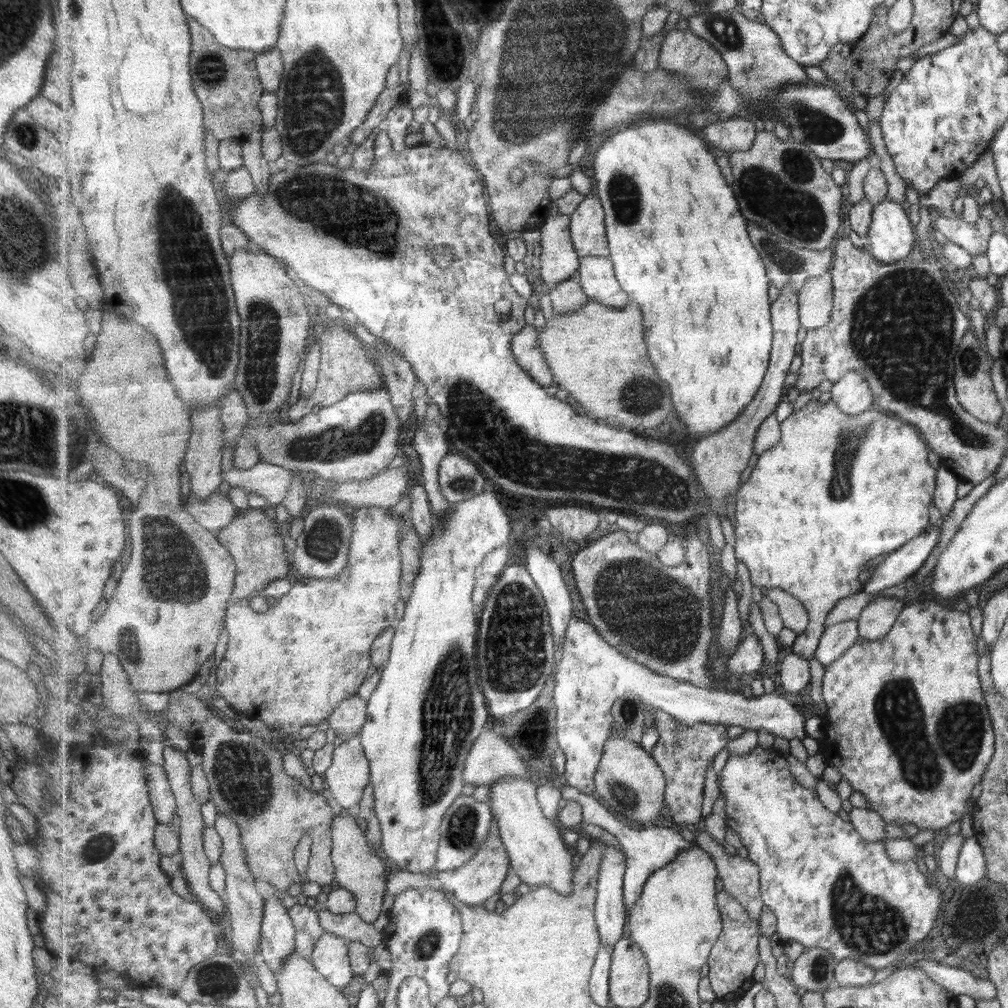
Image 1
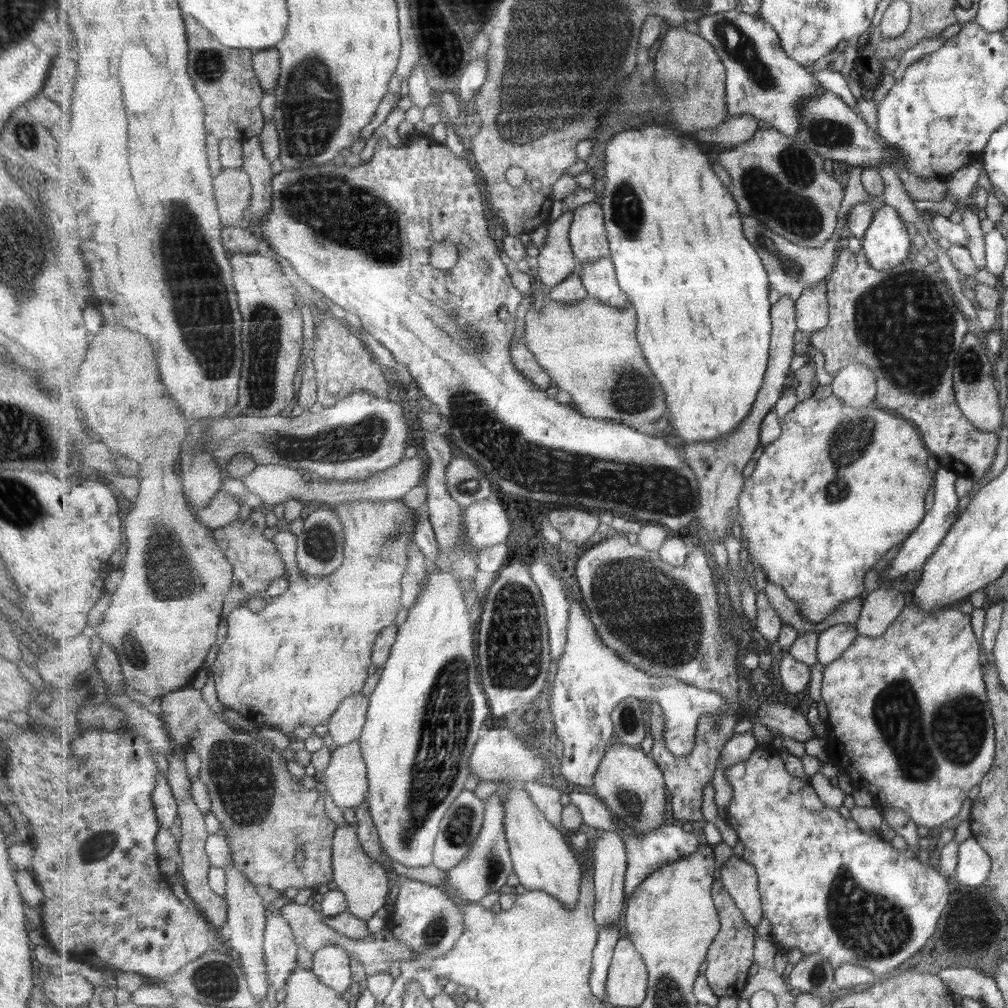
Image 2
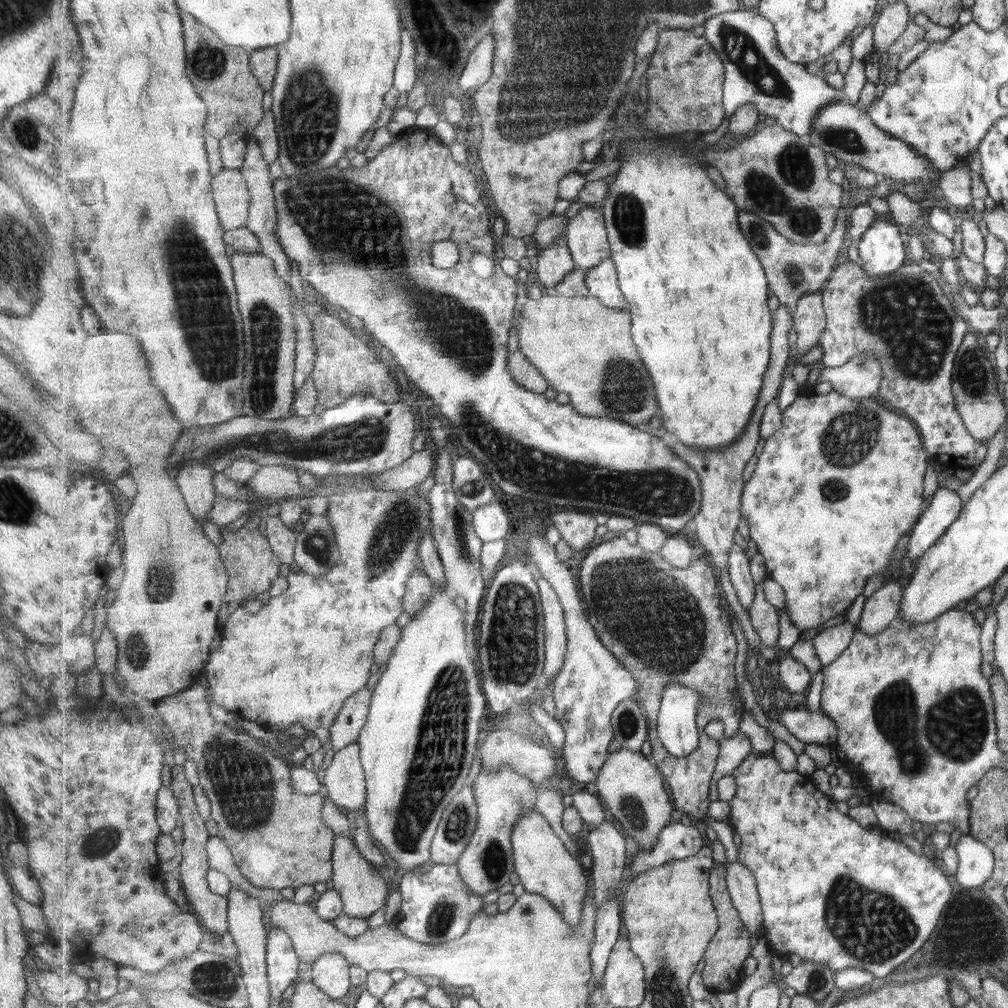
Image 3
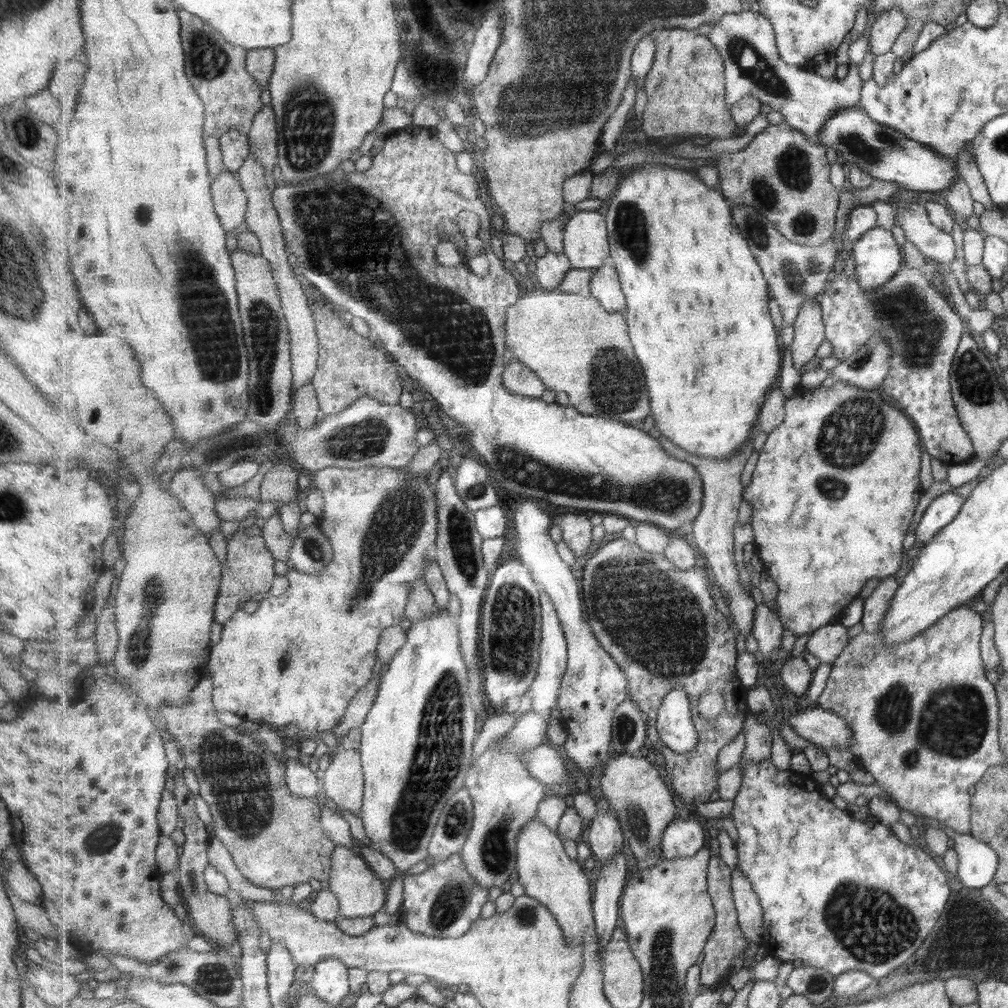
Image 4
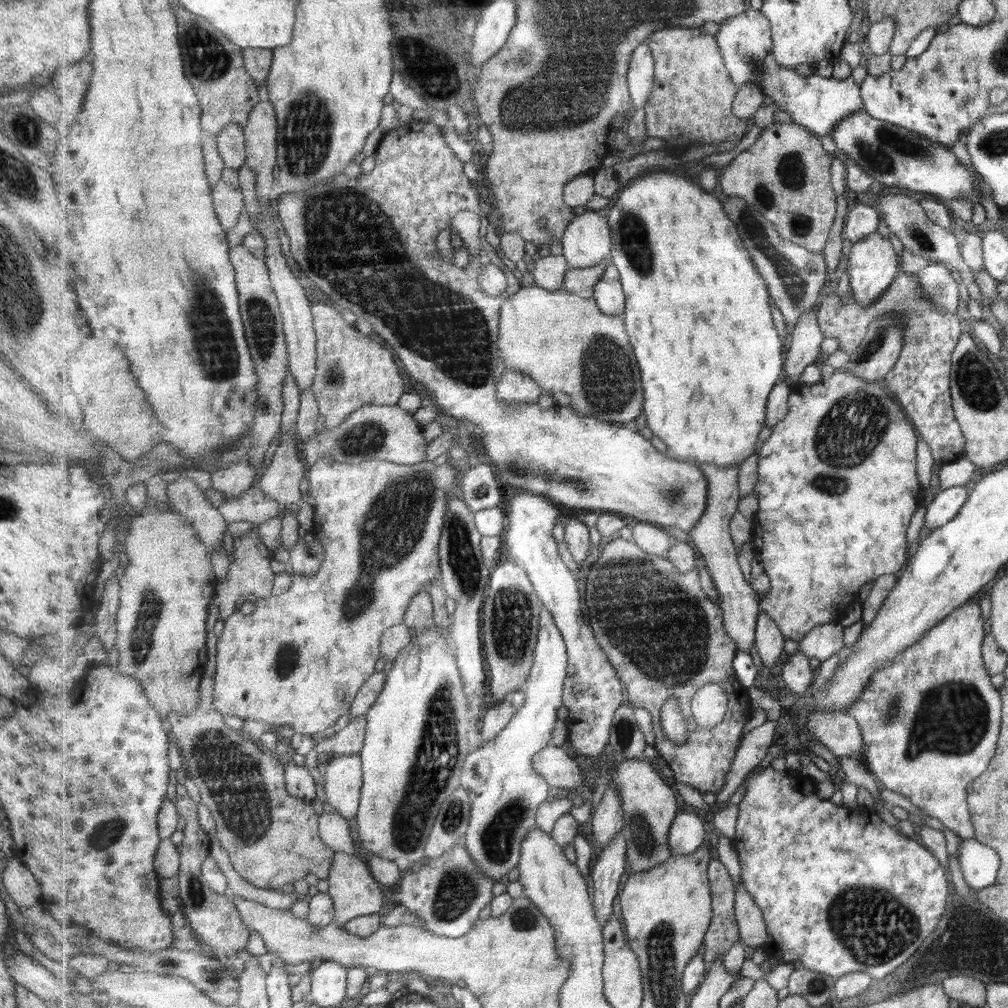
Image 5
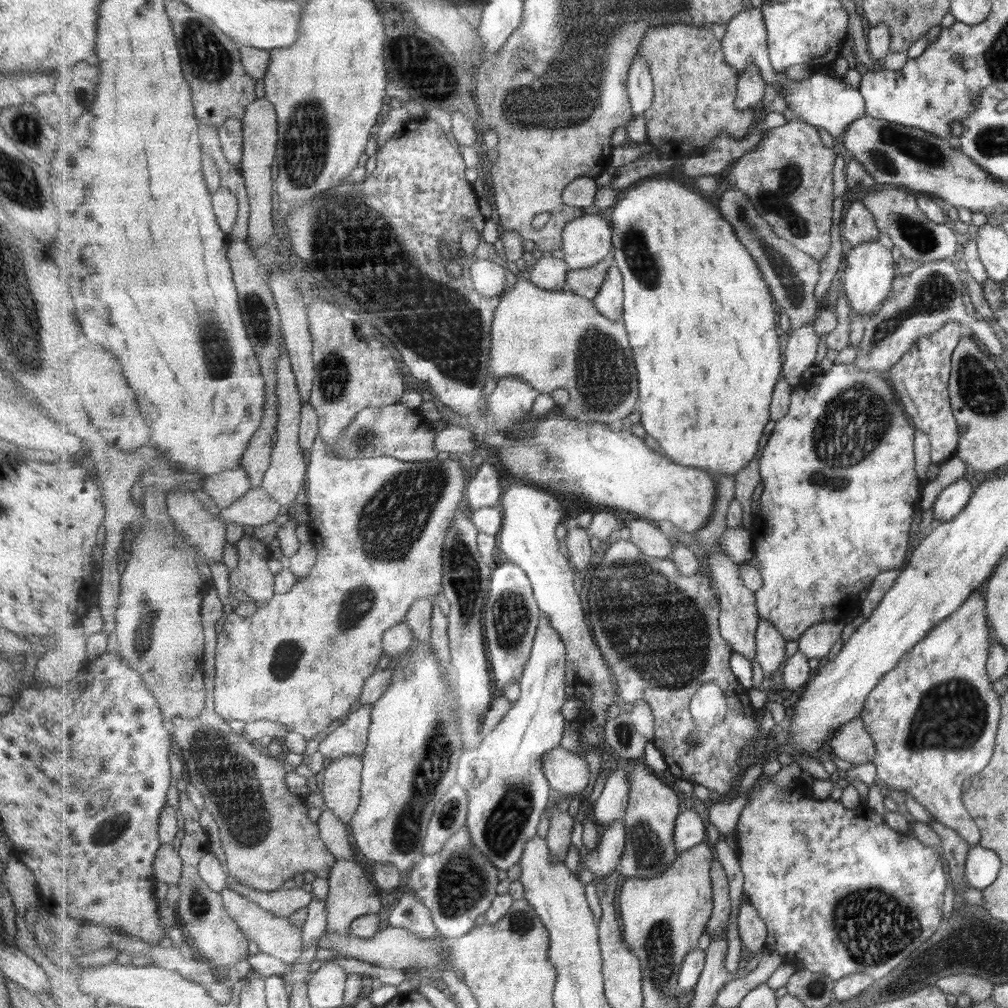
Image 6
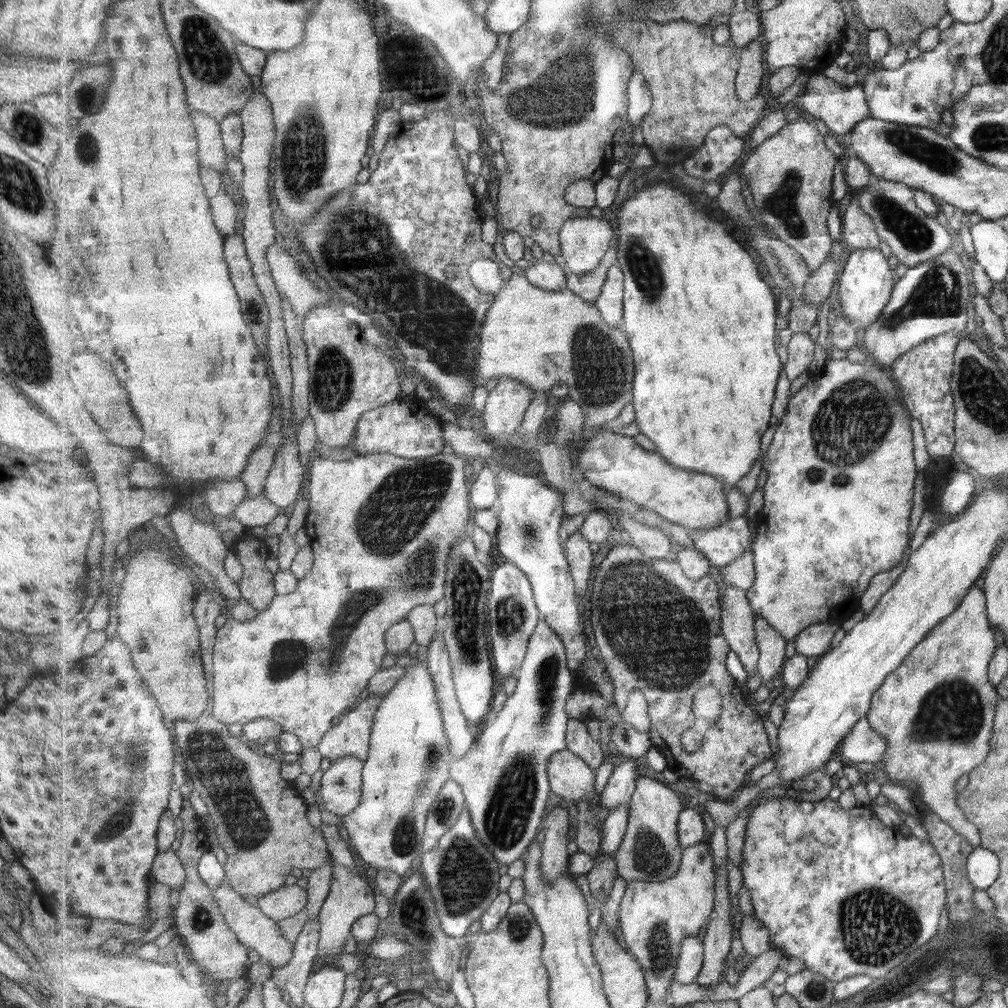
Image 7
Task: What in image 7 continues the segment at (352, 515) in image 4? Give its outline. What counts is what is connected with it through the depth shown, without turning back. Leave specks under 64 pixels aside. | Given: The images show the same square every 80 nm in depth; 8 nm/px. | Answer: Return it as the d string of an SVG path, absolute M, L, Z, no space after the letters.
M315 450L316 457L313 459L313 462L310 464L309 478L308 478L308 490L306 496L308 497L309 511L306 518L306 528L307 534L311 538L309 544L312 546L315 560L314 567L311 569L311 572L301 580L298 581L298 587L295 592L291 594L278 594L273 600L272 604L267 610L261 611L257 618L253 620L247 620L247 622L239 622L239 619L233 617L229 618L227 622L218 630L218 637L215 644L214 651L214 695L211 696L211 701L213 702L214 714L217 720L222 723L228 724L249 724L253 720L258 718L266 718L273 720L277 724L280 724L283 727L284 732L290 732L296 734L303 743L304 750L319 750L320 742L323 740L325 733L330 731L336 721L345 713L347 713L351 708L354 707L353 704L357 702L357 698L363 694L363 690L367 690L369 686L369 680L381 670L383 666L383 658L385 654L388 653L388 648L386 647L386 634L388 631L399 622L404 621L408 618L408 615L411 613L411 610L420 604L437 604L439 600L444 600L445 591L446 591L446 578L448 576L448 560L449 555L452 549L452 546L461 539L465 537L471 538L473 530L473 514L475 508L470 498L470 480L471 473L475 467L474 461L461 456L453 452L452 454L438 454L438 456L433 456L431 458L415 459L415 458L401 458L396 454L391 454L389 452L383 452L379 454L367 454L365 456L357 455L354 458L351 458L348 461L331 461L326 458L322 458L317 454Z

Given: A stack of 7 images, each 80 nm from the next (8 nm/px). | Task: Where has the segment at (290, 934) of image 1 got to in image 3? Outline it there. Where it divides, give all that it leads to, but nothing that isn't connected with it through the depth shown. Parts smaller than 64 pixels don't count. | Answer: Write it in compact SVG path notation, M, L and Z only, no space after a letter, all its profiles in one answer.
M271 926L268 933L268 977L273 1003L283 1002L283 992L299 976L299 958L292 938L281 927Z

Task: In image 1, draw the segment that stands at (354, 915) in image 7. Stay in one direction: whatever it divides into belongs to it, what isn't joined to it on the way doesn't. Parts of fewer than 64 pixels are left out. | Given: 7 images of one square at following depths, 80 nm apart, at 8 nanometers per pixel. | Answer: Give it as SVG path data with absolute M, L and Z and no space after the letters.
M356 810L342 811L332 821L332 861L336 866L336 881L339 886L350 890L355 895L356 913L361 915L365 922L373 924L385 904L385 894L387 895L388 874L387 863L380 858L372 849L368 842L365 831L359 828L355 820Z

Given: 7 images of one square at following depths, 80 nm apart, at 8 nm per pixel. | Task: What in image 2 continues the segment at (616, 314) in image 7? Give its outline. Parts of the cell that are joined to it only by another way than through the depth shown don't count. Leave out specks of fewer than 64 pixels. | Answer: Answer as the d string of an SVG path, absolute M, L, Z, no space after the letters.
M600 258L588 263L579 262L579 272L589 296L597 297L602 303L623 308L630 300L620 288L613 259Z

